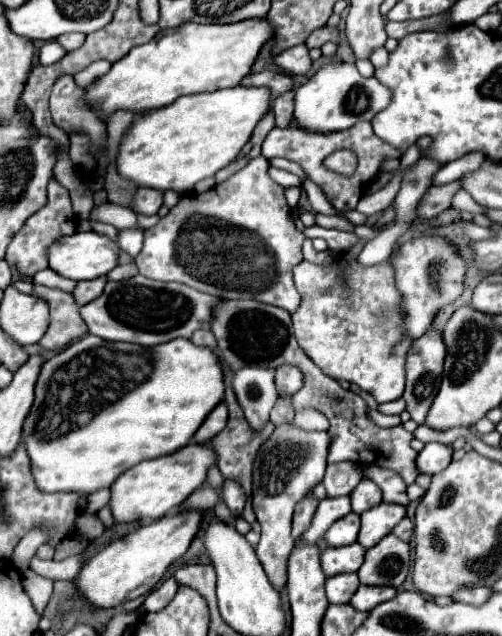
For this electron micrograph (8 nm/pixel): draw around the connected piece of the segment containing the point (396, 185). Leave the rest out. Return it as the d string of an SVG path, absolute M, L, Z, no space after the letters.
M404 172L396 174L396 176L392 178L392 182L390 182L388 186L384 186L382 190L378 190L378 192L374 192L374 194L370 194L370 196L362 196L356 210L362 212L362 214L366 214L366 216L384 212L384 210L392 204L396 192L400 190L400 178L402 178L402 174L404 174Z

